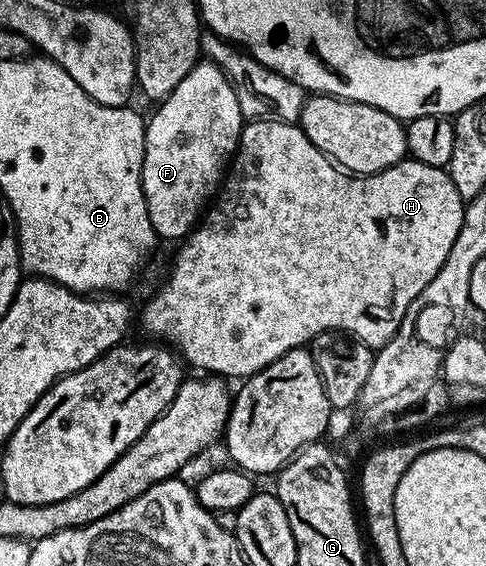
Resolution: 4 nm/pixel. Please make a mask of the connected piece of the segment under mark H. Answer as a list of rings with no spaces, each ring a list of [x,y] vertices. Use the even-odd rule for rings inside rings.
[[[249,121],[242,128],[241,142],[237,144],[237,152],[233,155],[224,193],[225,197],[218,196],[200,224],[180,242],[181,250],[173,261],[173,270],[170,271],[165,286],[146,303],[145,310],[141,313],[141,329],[150,333],[153,336],[150,338],[158,342],[168,342],[195,368],[206,369],[206,374],[220,375],[225,379],[229,379],[229,376],[248,379],[287,351],[308,346],[313,338],[330,331],[344,331],[370,347],[386,345],[401,328],[407,307],[411,307],[419,291],[423,291],[423,287],[427,287],[427,283],[435,279],[443,263],[447,263],[447,255],[451,255],[455,235],[459,235],[459,227],[463,227],[466,207],[455,183],[442,166],[406,159],[390,169],[384,169],[382,173],[350,175],[321,153],[319,147],[311,143],[311,139],[307,139],[300,124],[288,121]]]

